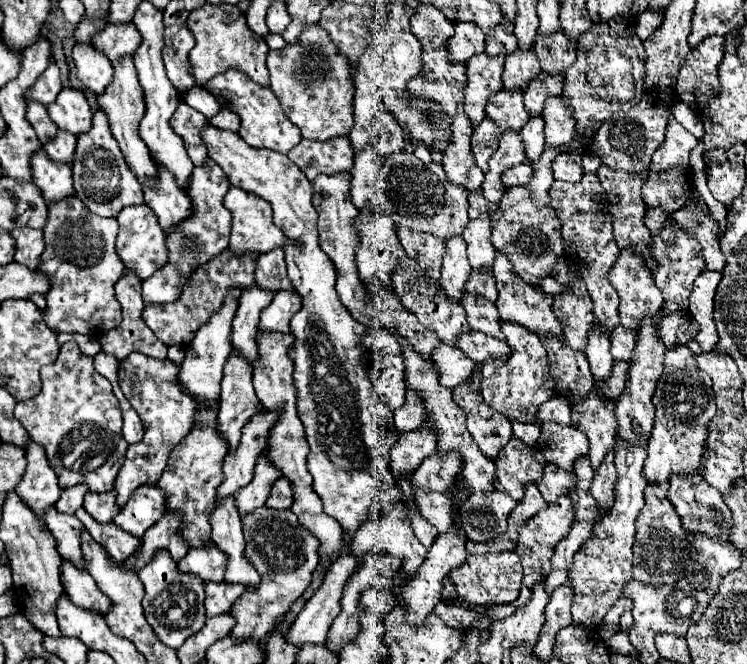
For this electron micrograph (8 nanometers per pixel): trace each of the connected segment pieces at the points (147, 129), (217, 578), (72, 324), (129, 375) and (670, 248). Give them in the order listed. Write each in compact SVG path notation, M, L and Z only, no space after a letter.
M142 2L136 10L134 16L134 26L138 28L140 36L142 36L142 44L138 46L138 50L134 52L134 66L138 70L138 80L140 86L144 90L144 100L146 100L146 112L144 118L140 120L140 138L146 142L146 146L150 148L150 154L158 156L158 162L164 164L178 180L178 184L182 188L188 186L188 176L192 172L192 162L184 150L182 138L170 128L170 116L176 112L176 106L180 102L178 92L174 90L174 86L170 84L166 70L164 70L164 62L162 62L162 34L164 34L164 24L162 24L162 12L156 10L150 2Z
M216 544L210 548L190 548L188 554L178 562L178 570L184 574L194 574L202 582L222 582L226 568L226 556L218 552Z
M78 196L54 200L54 204L48 206L46 250L40 256L38 272L50 280L50 290L44 294L46 308L42 310L42 318L52 332L102 336L120 324L122 314L114 298L114 284L126 268L114 248L116 236L116 218L92 214Z
M136 352L120 360L118 384L124 396L128 398L128 402L136 408L144 424L144 438L128 446L124 466L120 468L116 482L114 482L116 500L120 508L126 506L126 500L130 498L130 494L134 494L134 490L138 490L144 484L154 486L158 482L158 476L162 476L162 470L168 462L172 448L178 446L190 434L194 426L196 402L188 394L184 394L182 388L178 386L176 382L178 368L180 366L170 360L156 360L144 354L136 354Z
M672 220L658 236L654 236L652 254L654 254L654 258L658 260L660 266L652 274L652 278L654 278L654 284L662 290L662 296L664 296L664 302L666 302L666 308L664 308L666 312L682 312L682 310L686 310L688 296L692 292L692 282L704 270L700 250L702 250L702 246L698 244L698 240L694 240L692 236L682 232L682 228L676 226Z

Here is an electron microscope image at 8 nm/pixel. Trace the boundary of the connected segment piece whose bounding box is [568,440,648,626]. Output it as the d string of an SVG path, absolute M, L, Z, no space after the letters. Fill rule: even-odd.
M616 440L614 446L616 456L616 504L614 508L594 526L590 538L582 544L578 554L574 556L574 566L570 568L570 586L574 590L574 606L572 618L578 626L592 626L592 622L602 622L602 616L610 610L620 596L624 586L632 580L632 544L634 544L634 520L644 504L646 478L642 476L642 464L646 460L646 448L632 446L624 440Z

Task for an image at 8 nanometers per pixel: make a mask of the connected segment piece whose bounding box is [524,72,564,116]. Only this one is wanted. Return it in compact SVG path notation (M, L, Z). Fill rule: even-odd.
M540 74L536 80L530 82L530 88L524 92L524 104L530 116L540 116L544 102L548 98L560 96L562 94L562 84L564 78L562 76L548 76L548 74Z

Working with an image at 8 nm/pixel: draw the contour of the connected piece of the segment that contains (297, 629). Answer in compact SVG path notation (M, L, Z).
M344 554L340 556L328 570L322 586L316 590L316 594L306 602L304 610L298 614L298 618L294 620L294 624L290 626L288 630L288 636L286 636L286 642L288 644L294 644L294 646L304 646L304 644L326 644L328 640L328 632L330 632L330 624L334 622L334 618L338 616L340 612L340 598L342 598L342 586L344 582L350 578L350 574L354 572L356 568L356 558L352 554Z

